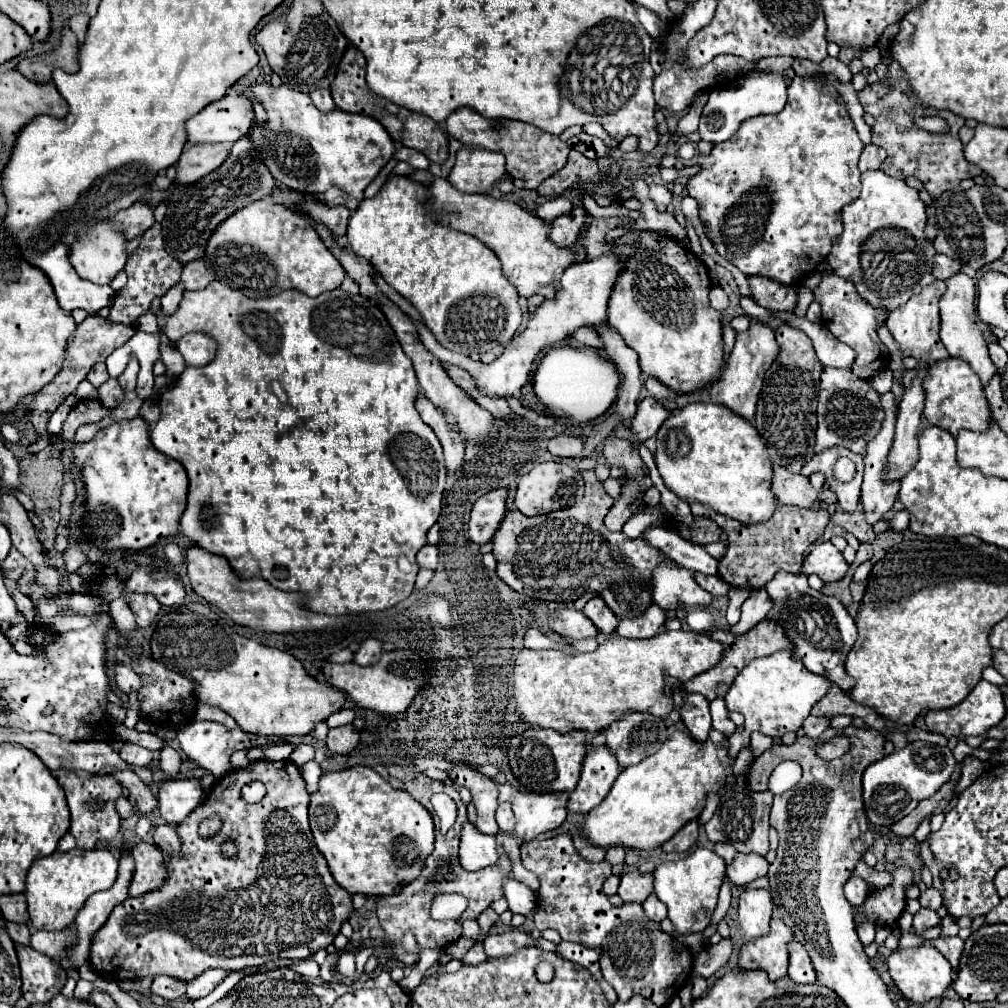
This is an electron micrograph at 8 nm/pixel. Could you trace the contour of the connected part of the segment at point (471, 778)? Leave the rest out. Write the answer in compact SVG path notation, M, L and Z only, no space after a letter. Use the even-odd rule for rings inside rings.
M457 765L449 771L449 777L459 783L465 785L471 795L473 795L473 803L477 807L477 823L475 829L485 833L485 835L497 835L499 827L495 823L495 809L497 809L497 785L493 783L493 779L477 773L475 769L467 767L467 765Z

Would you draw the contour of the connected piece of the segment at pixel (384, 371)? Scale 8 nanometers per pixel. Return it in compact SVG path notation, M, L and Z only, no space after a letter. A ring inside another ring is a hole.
M213 281L203 291L185 291L177 311L171 317L159 315L157 319L159 325L167 331L201 331L217 341L217 353L209 365L187 367L175 385L161 393L157 401L161 417L149 433L153 447L171 459L177 459L189 475L187 509L181 517L183 535L189 537L197 547L227 557L231 567L243 577L259 575L281 591L305 593L309 599L307 607L317 613L373 613L385 611L407 599L413 593L420 569L415 553L427 543L425 535L441 513L445 465L441 443L437 441L435 433L421 421L421 415L415 409L419 385L411 359L403 353L381 307L361 293L349 295L341 289L321 293L319 297L307 297L301 291L285 289L275 297L255 301L247 299L241 291ZM353 349L363 349L363 355L355 355Z

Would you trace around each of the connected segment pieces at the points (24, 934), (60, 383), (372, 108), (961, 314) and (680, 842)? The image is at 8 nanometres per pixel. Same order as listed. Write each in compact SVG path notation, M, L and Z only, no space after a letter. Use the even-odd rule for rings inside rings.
M7 921L7 923L5 923L5 929L7 929L7 933L11 935L11 939L13 939L15 943L29 945L29 935L31 935L31 933L29 933L29 927L27 927L27 925Z
M89 315L83 323L77 325L75 334L69 339L67 349L65 349L65 356L61 371L57 373L57 377L47 383L47 387L43 387L41 391L37 391L33 395L33 401L29 405L29 411L27 411L27 403L19 403L15 413L17 417L23 417L33 423L35 427L35 433L41 437L41 435L47 435L47 423L51 419L51 415L55 413L55 409L63 403L63 399L71 393L77 391L77 385L85 379L85 375L89 373L89 369L95 365L95 363L105 362L107 355L117 349L119 345L123 345L129 337L135 335L135 327L129 327L129 325L113 325L109 323L107 319L99 317L99 315ZM27 411L27 413L25 413Z
M347 47L347 53L343 55L339 69L337 69L337 77L331 83L331 95L333 101L339 109L347 111L347 113L363 113L369 115L373 119L379 119L379 123L387 129L387 133L391 135L391 139L403 147L411 147L417 149L419 153L423 153L431 163L445 163L449 157L449 139L447 133L427 115L409 111L405 107L399 107L379 95L375 95L367 83L365 83L365 57L353 47Z
M955 273L947 281L947 291L939 299L941 309L941 341L947 347L951 357L959 357L971 365L971 369L979 375L981 383L987 385L987 381L997 373L995 365L989 359L987 353L987 341L983 339L981 329L975 323L975 281L967 277L965 273Z
M693 819L693 821L689 821L685 827L681 827L677 833L675 833L675 837L671 837L669 841L665 841L663 845L661 845L661 849L663 851L687 851L687 849L691 849L691 845L697 841L697 821Z

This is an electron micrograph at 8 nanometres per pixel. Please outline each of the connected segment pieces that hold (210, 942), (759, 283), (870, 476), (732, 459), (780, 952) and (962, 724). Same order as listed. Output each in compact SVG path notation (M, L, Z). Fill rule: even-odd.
M261 759L261 761L253 761L247 767L235 769L231 773L223 775L221 779L217 779L213 783L213 787L209 789L205 801L183 823L177 825L177 833L181 837L183 847L181 847L181 857L171 857L171 861L167 863L167 883L163 883L163 887L159 887L159 891L151 891L151 893L139 895L139 897L127 897L123 903L119 903L111 911L107 923L103 925L103 929L99 929L99 933L93 939L93 945L91 945L91 967L101 977L113 979L113 981L121 981L121 973L105 973L105 971L123 969L123 971L127 971L123 975L127 975L131 979L135 979L135 977L141 979L141 977L169 975L169 977L175 977L175 979L181 979L181 981L189 981L189 979L197 977L201 971L213 969L213 967L231 973L231 971L243 971L243 969L249 969L249 967L261 967L261 965L277 961L277 959L297 959L297 961L309 959L319 949L325 949L327 945L331 945L335 935L339 933L341 925L349 919L349 915L355 911L355 907L351 903L351 895L343 887L339 887L335 883L335 879L331 877L329 867L327 867L323 855L319 853L319 849L313 843L313 835L311 835L309 821L307 821L307 805L309 805L309 793L305 789L305 779L301 777L301 771L291 761L285 761L285 765L279 765L279 763ZM251 781L261 781L267 787L267 793L265 793L263 801L259 801L255 805L245 803L245 799L241 797L241 787L251 783ZM209 817L221 817L221 823L223 823L221 831L217 831L213 837L201 837L199 835L199 823L209 819ZM227 837L235 839L235 843L237 843L237 857L235 859L221 857L219 845L221 845L221 839L227 839Z
M747 277L751 285L751 299L757 301L761 307L771 311L793 311L797 303L797 287L781 285L765 277Z
M891 391L881 395L881 407L883 407L883 411L885 411L885 419L883 419L883 423L881 423L879 433L867 443L865 457L863 457L863 459L865 459L865 475L863 475L861 505L863 505L865 521L867 521L869 525L875 525L879 519L883 519L883 517L889 515L889 509L893 507L895 497L897 497L897 493L899 493L899 481L889 481L889 479L887 479L887 457L889 457L891 445L893 445L895 423L897 423L897 403L895 403L895 395L893 395Z
M689 403L677 409L657 431L657 451L655 465L664 484L671 493L683 501L699 501L713 511L737 519L741 523L761 523L767 521L775 511L775 495L771 493L771 459L757 429L743 417L731 413L723 405L713 403Z
M771 919L771 931L741 949L739 967L741 969L763 969L769 979L775 983L777 979L787 975L789 953L787 945L793 941L793 931L781 921Z
M981 679L975 689L955 707L951 709L941 709L941 711L929 711L925 715L927 729L931 733L941 733L947 739L949 737L969 737L969 735L983 735L987 729L997 725L1005 717L1005 705L1003 705L1003 695L1001 689L985 679Z

